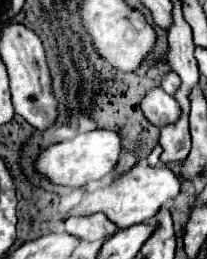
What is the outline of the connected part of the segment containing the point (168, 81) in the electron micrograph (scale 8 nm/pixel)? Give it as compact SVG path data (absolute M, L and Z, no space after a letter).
M169 71L167 75L163 75L163 77L161 77L161 87L163 87L169 95L173 95L173 93L175 93L175 87L179 87L179 77L177 77L177 73Z

